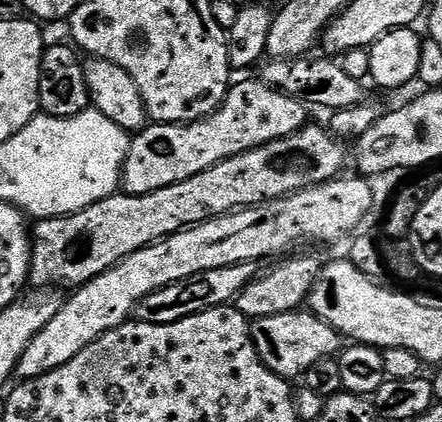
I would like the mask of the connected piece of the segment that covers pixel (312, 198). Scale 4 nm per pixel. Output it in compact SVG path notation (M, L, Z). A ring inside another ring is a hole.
M359 175L347 176L340 176L334 181L325 181L321 185L312 185L310 189L300 189L298 193L278 197L276 201L266 201L264 205L254 205L251 209L237 209L223 217L202 221L199 225L192 225L189 229L182 229L180 233L174 233L143 249L133 251L133 255L121 259L109 271L78 286L72 292L75 294L64 300L57 315L53 315L53 319L49 319L49 323L45 323L45 327L41 327L41 331L37 331L37 335L25 347L17 366L18 376L21 375L23 381L31 381L34 377L40 377L49 371L57 371L57 367L81 355L81 351L85 351L89 343L113 331L118 325L125 324L134 314L141 299L145 299L145 295L153 295L153 291L161 287L169 287L178 281L190 281L198 273L205 271L224 269L230 265L259 263L262 257L271 257L274 253L286 254L288 252L286 249L298 241L339 241L342 237L350 238L356 232L354 229L366 219L367 212L375 201L375 193L371 190L370 180Z

